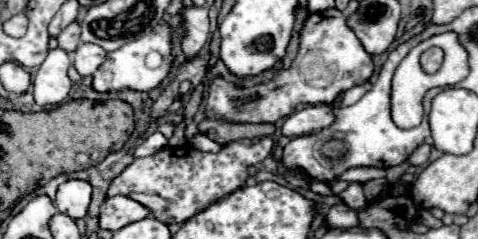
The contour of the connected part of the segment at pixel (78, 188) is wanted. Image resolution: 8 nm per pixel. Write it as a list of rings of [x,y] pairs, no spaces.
[[[71,179],[71,181],[65,181],[63,185],[59,185],[55,205],[61,213],[65,213],[73,219],[81,219],[87,215],[87,207],[91,203],[91,193],[93,193],[91,183]]]

